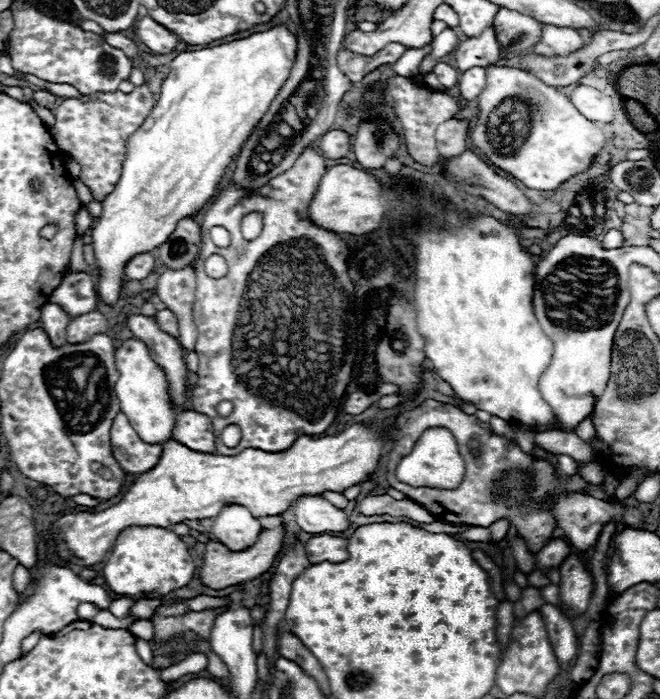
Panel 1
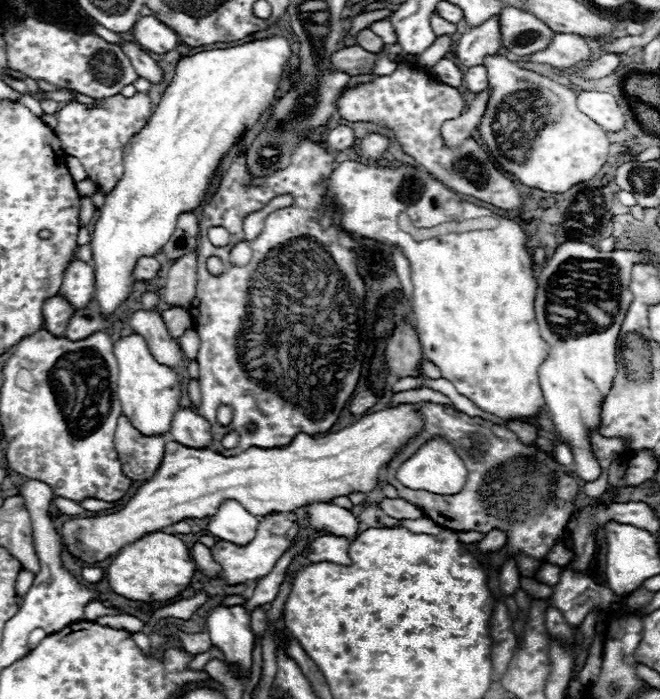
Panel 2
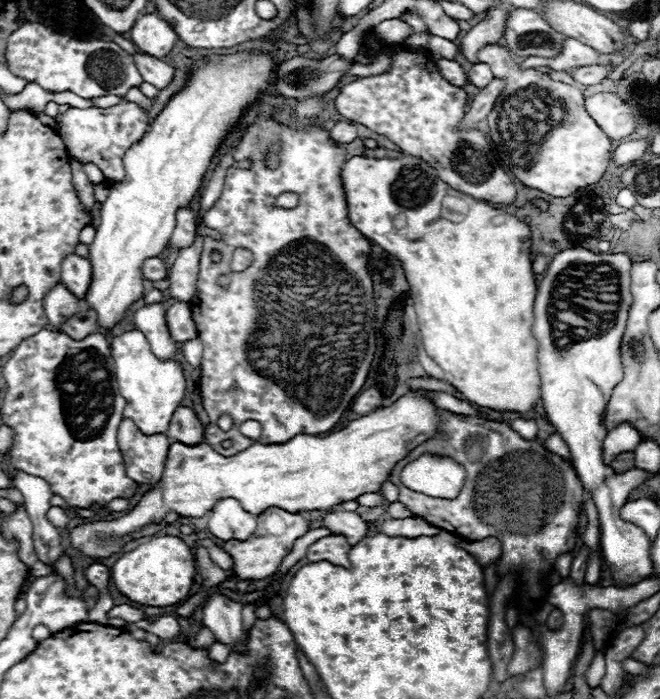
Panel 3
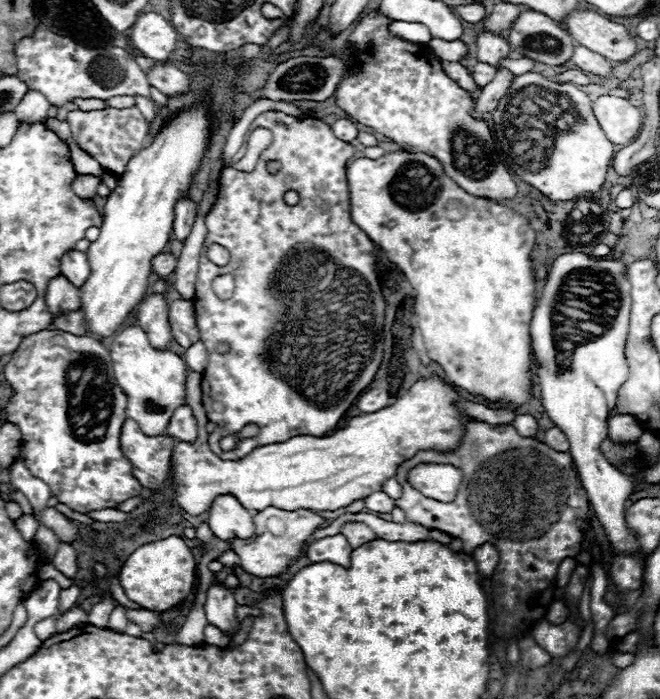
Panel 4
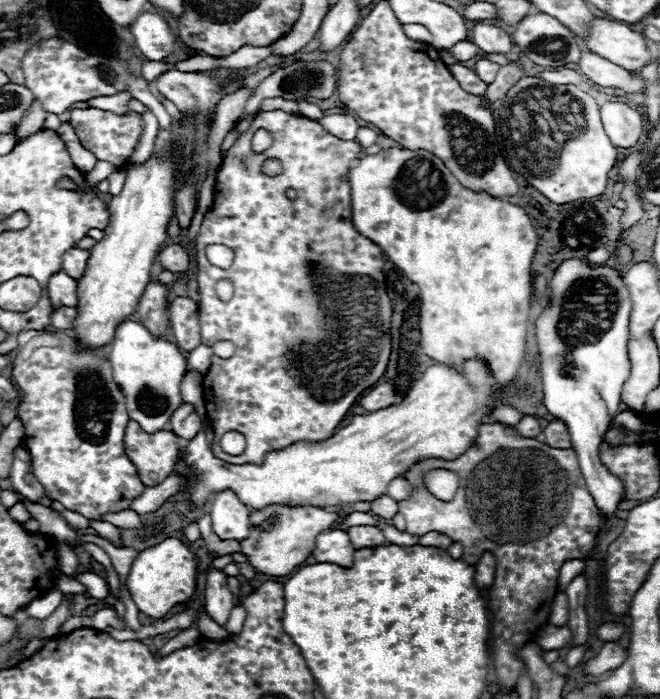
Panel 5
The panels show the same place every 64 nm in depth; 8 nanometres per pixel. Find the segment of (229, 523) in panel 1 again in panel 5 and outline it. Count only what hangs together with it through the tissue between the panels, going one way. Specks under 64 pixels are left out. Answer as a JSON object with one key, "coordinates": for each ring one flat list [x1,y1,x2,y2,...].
{"coordinates":[[232,490,216,492,208,506,212,530,222,540,244,540,250,532,250,510,238,500]]}

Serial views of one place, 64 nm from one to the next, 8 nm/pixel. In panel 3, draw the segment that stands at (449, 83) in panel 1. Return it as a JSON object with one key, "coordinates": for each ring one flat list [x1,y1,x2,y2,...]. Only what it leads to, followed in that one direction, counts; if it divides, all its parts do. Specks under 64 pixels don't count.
{"coordinates":[[438,60,438,68,440,68,440,74,450,82,450,84,456,84,460,88,464,88,468,84,468,76,466,76,466,70,454,62,454,60]]}

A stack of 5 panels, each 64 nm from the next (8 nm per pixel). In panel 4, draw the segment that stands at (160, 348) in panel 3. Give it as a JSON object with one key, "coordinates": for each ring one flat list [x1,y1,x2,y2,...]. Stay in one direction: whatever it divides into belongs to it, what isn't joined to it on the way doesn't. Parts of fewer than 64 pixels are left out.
{"coordinates":[[164,294,146,296,136,308,138,324,148,332,148,340,152,340,154,348,168,348,172,340,170,324,168,324,168,304]]}

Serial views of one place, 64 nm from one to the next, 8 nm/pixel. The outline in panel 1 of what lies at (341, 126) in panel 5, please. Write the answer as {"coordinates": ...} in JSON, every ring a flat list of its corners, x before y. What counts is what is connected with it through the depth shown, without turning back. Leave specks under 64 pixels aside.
{"coordinates":[[330,130,318,140,318,148,328,158,342,158,350,152,350,134,344,130]]}

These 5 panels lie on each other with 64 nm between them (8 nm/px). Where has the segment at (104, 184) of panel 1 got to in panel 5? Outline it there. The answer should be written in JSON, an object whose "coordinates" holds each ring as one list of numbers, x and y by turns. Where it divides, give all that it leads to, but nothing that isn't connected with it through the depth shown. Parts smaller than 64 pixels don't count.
{"coordinates":[[84,108,84,110,72,110,70,112,70,124,80,140,80,144,90,150,98,160,104,162,112,162,116,168,122,168,130,154,134,152,140,134,142,134,142,118,140,114,130,114,126,118,116,116,114,112,106,112,106,110,98,110,98,108]]}

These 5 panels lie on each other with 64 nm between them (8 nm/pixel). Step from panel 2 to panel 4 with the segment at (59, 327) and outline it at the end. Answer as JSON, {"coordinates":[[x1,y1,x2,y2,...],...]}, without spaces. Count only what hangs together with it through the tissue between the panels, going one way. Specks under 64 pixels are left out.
{"coordinates":[[62,274,48,282,46,304,54,316,58,316,64,310,78,310,82,306,78,288,72,282,68,282]]}

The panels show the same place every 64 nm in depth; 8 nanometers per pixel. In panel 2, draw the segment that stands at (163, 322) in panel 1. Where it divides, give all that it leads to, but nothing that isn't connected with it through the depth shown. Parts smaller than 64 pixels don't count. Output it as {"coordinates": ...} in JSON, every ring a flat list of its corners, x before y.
{"coordinates":[[174,306,170,310,164,310,162,318,164,318,164,324,174,340,180,338,188,328,192,328,192,318,190,318,188,310,184,310,184,308]]}

